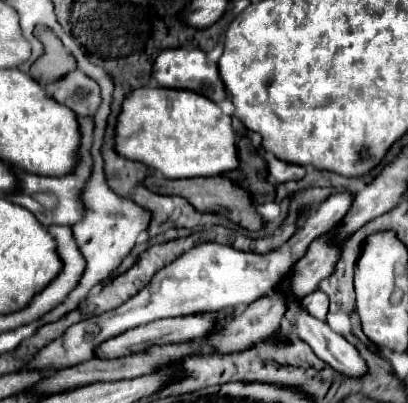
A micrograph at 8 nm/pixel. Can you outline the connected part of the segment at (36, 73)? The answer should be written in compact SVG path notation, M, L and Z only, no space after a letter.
M37 27L35 29L37 39L43 43L43 55L31 65L31 77L33 79L53 79L53 77L61 77L63 73L71 71L71 67L75 67L73 57L67 53L67 49L63 47L63 43L51 35L51 31L47 27Z

